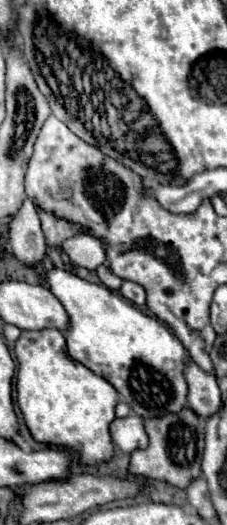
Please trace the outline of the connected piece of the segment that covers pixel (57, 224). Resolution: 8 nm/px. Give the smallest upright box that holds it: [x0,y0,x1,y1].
[36,207,88,249]

